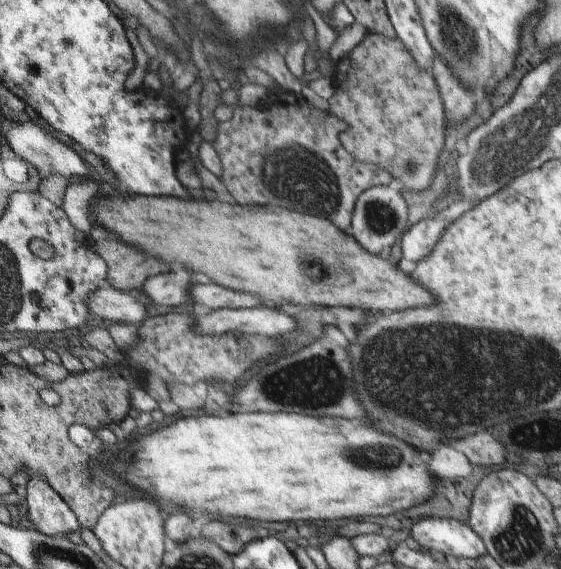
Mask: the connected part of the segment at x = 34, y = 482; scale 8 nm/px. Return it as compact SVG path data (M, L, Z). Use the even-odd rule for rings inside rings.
M42 475L32 477L26 485L29 515L37 530L45 535L63 537L82 527L79 515L59 490Z

